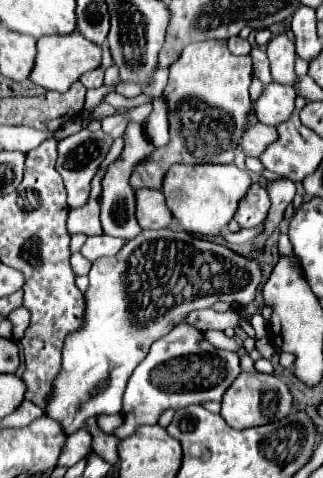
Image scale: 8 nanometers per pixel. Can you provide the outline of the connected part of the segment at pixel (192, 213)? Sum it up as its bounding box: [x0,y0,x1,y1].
[162,164,252,238]

